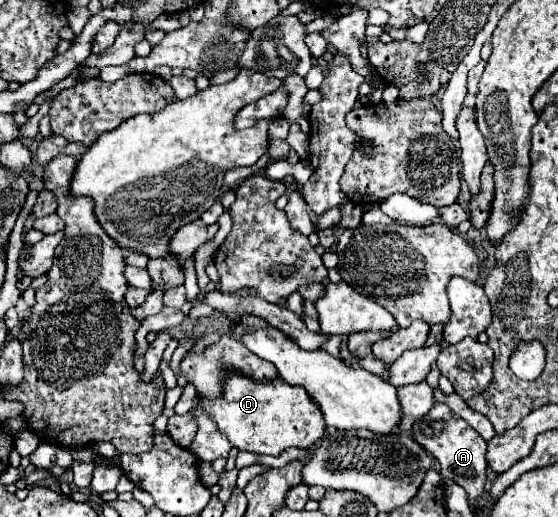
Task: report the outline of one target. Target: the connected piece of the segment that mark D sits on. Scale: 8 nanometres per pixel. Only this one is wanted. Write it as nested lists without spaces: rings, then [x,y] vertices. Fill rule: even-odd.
[[[228,374],[228,382],[224,382],[224,398],[220,398],[220,402],[204,402],[204,408],[208,410],[208,414],[212,414],[212,420],[218,424],[218,428],[226,432],[232,446],[254,454],[280,456],[290,446],[310,448],[316,440],[324,436],[324,416],[318,404],[304,388],[288,386],[284,380],[260,384],[250,382],[250,378],[240,378],[240,374]]]

